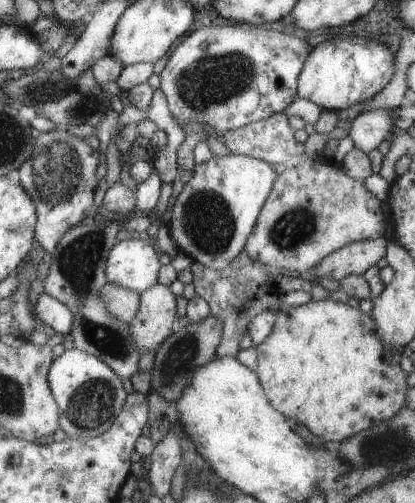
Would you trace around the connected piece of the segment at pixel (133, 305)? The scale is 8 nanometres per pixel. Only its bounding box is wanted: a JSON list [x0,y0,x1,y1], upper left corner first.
[100,283,142,324]

